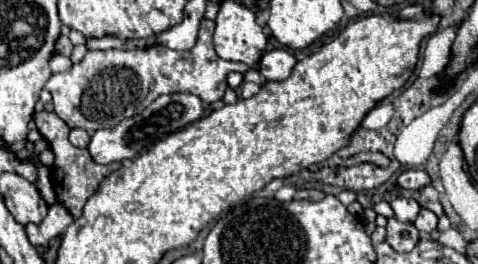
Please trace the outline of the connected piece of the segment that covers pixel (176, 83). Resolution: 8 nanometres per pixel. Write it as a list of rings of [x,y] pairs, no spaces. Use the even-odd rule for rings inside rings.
[[[202,20],[198,42],[192,50],[170,50],[162,44],[154,44],[144,50],[88,50],[82,62],[74,64],[64,74],[52,74],[46,82],[46,90],[52,94],[54,112],[70,126],[82,128],[88,134],[100,128],[114,128],[118,122],[140,114],[160,94],[190,92],[202,98],[204,104],[220,100],[228,88],[228,72],[246,72],[242,62],[228,62],[218,58],[212,34],[214,20]],[[160,48],[160,54],[158,54]]]

